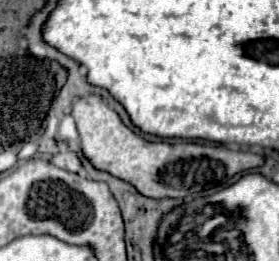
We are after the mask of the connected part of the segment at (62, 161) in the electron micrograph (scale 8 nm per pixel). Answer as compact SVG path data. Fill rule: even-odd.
M65 150L65 152L57 152L49 158L49 162L57 168L63 168L63 170L69 170L69 172L77 172L81 168L81 162L77 158L77 154Z

